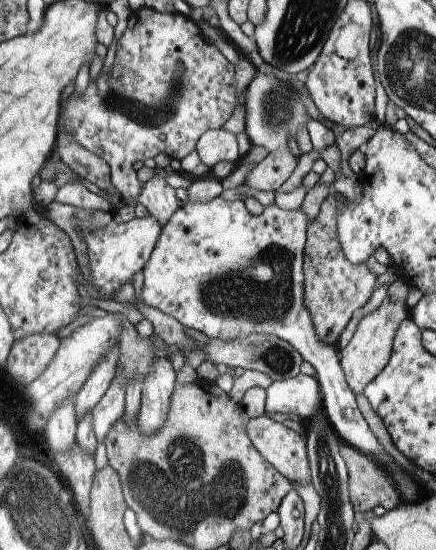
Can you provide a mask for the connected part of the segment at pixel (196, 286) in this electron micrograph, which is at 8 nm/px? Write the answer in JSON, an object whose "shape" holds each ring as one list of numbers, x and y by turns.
{"shape":[[222,197,204,203,188,201,181,205,172,219,161,231,157,248,146,267,143,269,144,285,141,292,142,301,148,307,156,307,177,319,182,325,196,329,209,338,222,341,236,341,257,333,275,335,288,341,300,351,305,361,309,362,317,372,317,378,325,398,324,411,332,422,338,437,346,441,350,447,362,451,377,459,386,475,392,479,390,484,395,488,401,501,412,502,419,498,420,491,413,476,409,476,392,457,380,447,366,421,362,419,356,399,346,385,338,365,338,348,327,345,314,327,314,315,306,305,305,289,305,247,308,240,309,218,301,208,288,211,280,209,276,204,265,207,262,215,254,215,247,208,244,200,226,201]]}

